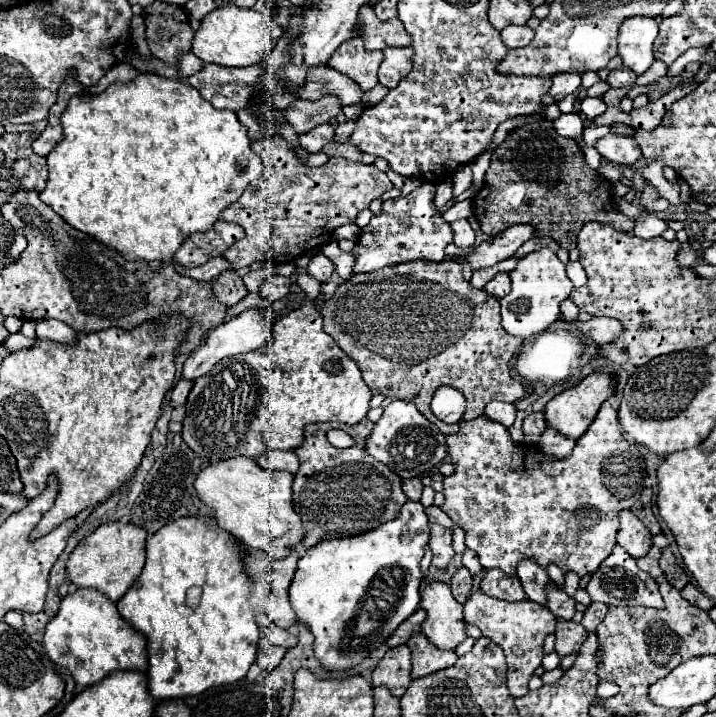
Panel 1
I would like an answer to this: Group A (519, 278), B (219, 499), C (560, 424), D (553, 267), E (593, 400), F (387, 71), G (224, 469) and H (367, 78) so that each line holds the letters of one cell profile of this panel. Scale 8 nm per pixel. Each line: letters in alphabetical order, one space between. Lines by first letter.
A D
B G
C E
F
H

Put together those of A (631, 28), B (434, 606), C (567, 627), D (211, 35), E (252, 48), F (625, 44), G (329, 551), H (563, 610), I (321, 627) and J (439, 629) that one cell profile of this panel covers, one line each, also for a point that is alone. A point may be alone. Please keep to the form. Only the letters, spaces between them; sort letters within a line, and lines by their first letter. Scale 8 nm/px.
A F
B J
C
D E
G I
H

